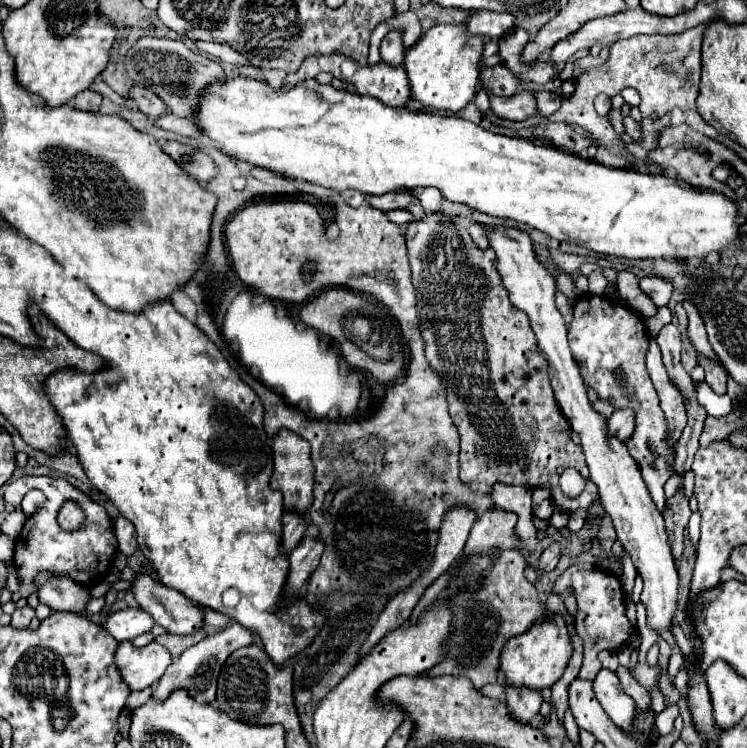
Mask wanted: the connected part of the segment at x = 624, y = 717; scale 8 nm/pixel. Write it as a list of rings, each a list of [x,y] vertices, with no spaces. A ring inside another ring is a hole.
[[[601,669],[593,681],[595,697],[603,705],[609,719],[623,731],[631,729],[631,717],[635,717],[635,701],[621,689],[619,677],[607,669]]]

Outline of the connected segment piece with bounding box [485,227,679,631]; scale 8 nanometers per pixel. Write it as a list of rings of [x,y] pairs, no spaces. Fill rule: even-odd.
[[[485,227],[485,231],[489,237],[489,245],[497,253],[497,269],[503,279],[503,285],[511,293],[511,303],[517,309],[521,309],[531,321],[539,353],[547,361],[547,373],[551,387],[555,391],[555,399],[561,411],[565,411],[563,415],[571,423],[571,429],[577,431],[581,437],[581,447],[587,457],[591,479],[599,487],[599,499],[613,521],[617,539],[621,541],[623,549],[631,555],[639,575],[645,581],[641,603],[647,609],[647,625],[653,631],[669,629],[673,613],[677,609],[679,579],[675,559],[671,557],[663,515],[659,513],[659,509],[655,509],[655,503],[651,501],[651,495],[647,493],[647,487],[639,473],[639,465],[635,465],[635,459],[627,449],[627,443],[607,433],[607,419],[593,409],[587,397],[587,385],[583,383],[581,369],[569,351],[565,321],[559,309],[555,307],[555,277],[537,259],[533,251],[533,241],[525,231],[507,227]]]

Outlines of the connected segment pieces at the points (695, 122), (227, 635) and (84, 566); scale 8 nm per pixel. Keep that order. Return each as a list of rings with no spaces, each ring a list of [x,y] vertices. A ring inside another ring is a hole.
[[[705,25],[687,29],[677,35],[637,35],[631,39],[615,41],[609,49],[609,57],[605,63],[595,65],[579,75],[577,91],[575,95],[559,107],[557,113],[551,115],[551,121],[563,121],[563,123],[575,123],[581,125],[585,131],[589,131],[595,139],[599,139],[603,146],[612,154],[627,158],[623,141],[617,135],[607,117],[597,115],[594,108],[594,100],[599,93],[605,93],[613,97],[620,93],[620,87],[635,87],[641,93],[641,105],[638,106],[647,117],[657,115],[663,117],[671,109],[679,107],[685,113],[687,125],[695,131],[727,145],[731,149],[731,139],[719,133],[715,127],[705,123],[701,115],[697,113],[695,99],[699,93],[699,77],[701,77],[701,41],[703,41]]]
[[[231,623],[229,627],[221,629],[219,633],[215,635],[207,635],[201,643],[193,645],[191,649],[187,649],[177,661],[173,661],[165,675],[159,679],[157,687],[155,687],[155,693],[153,697],[157,701],[165,701],[175,689],[185,689],[191,697],[195,697],[199,703],[213,703],[215,699],[215,691],[217,691],[217,677],[221,673],[221,667],[225,663],[225,659],[239,647],[245,647],[245,645],[251,645],[253,643],[253,635],[243,627],[243,625],[237,625],[237,623]]]
[[[43,477],[39,483],[41,483],[39,489],[45,493],[47,501],[31,517],[27,517],[21,531],[23,541],[19,541],[19,537],[15,539],[13,565],[19,579],[19,591],[13,593],[13,601],[29,597],[31,593],[37,591],[35,579],[39,571],[47,571],[51,573],[51,577],[65,575],[79,585],[93,587],[99,581],[103,581],[105,573],[111,571],[113,559],[117,557],[117,537],[113,533],[113,523],[105,507],[91,501],[87,495],[65,479]],[[71,500],[82,508],[85,515],[84,527],[76,532],[63,531],[57,523],[57,515],[59,515],[59,509],[63,507],[63,501]]]

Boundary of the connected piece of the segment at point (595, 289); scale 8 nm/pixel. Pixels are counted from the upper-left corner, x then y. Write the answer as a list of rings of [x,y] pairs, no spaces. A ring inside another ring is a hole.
[[[597,269],[597,271],[593,271],[587,279],[589,279],[589,293],[591,293],[591,295],[597,295],[597,297],[599,297],[599,295],[603,297],[603,295],[605,295],[605,287],[607,287],[607,279],[603,277],[603,271]]]

